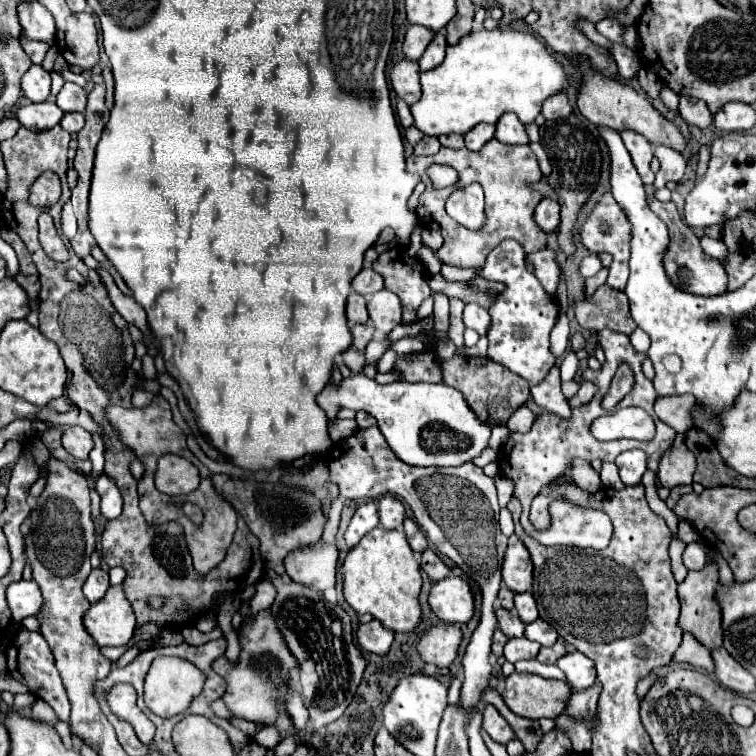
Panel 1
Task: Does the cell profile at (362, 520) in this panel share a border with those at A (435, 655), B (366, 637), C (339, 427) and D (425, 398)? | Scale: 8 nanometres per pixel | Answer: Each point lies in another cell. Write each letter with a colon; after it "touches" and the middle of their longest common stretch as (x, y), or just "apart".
A: apart
B: touches (365, 535)
C: apart
D: apart

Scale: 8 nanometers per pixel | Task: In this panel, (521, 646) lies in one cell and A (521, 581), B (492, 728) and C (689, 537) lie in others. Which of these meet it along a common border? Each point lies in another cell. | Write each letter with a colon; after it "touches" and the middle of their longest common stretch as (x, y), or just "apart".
A: apart
B: apart
C: apart

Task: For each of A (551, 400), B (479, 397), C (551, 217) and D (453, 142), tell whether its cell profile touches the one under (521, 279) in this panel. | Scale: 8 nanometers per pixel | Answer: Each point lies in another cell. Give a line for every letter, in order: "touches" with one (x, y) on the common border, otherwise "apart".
A: touches (544, 377)
B: touches (510, 370)
C: apart
D: apart

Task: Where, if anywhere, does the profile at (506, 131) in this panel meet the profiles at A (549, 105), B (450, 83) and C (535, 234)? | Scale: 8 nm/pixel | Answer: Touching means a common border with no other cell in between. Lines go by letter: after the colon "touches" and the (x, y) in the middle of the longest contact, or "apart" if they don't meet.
A: apart
B: touches (512, 113)
C: touches (509, 143)

